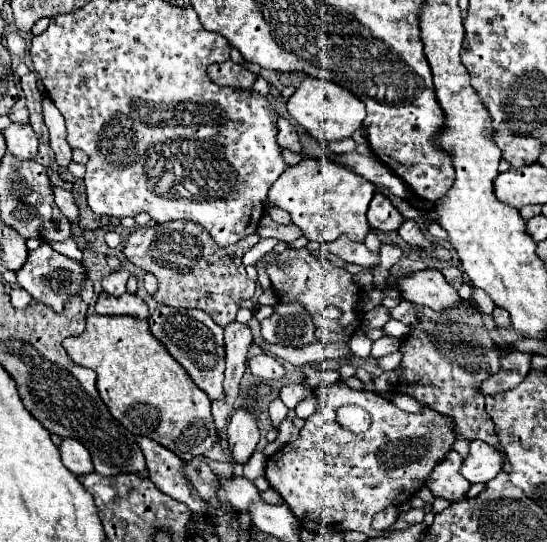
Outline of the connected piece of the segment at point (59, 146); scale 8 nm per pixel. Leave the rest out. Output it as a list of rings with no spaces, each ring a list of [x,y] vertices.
[[[44,98],[44,124],[50,130],[50,146],[56,154],[56,162],[58,166],[66,168],[72,162],[72,148],[66,140],[66,124],[64,124],[64,116],[56,110],[56,106],[52,104],[50,98]]]

